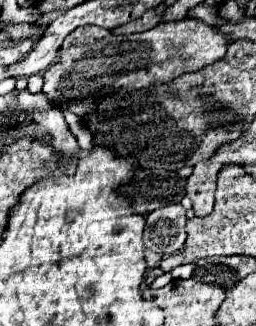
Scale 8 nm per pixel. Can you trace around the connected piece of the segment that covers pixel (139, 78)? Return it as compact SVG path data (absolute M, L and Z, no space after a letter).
M184 18L178 22L160 22L158 26L140 32L140 34L112 34L106 28L98 28L98 26L80 26L80 30L72 30L72 34L68 34L68 38L64 38L62 42L62 50L58 52L60 60L50 66L44 72L44 88L42 92L52 100L52 102L66 102L72 98L80 98L82 94L106 94L118 88L142 88L142 86L150 86L150 84L160 84L160 82L170 82L176 76L184 74L184 72L196 72L220 58L224 58L226 50L230 46L230 38L220 32L214 26L204 24L202 20L196 18Z

